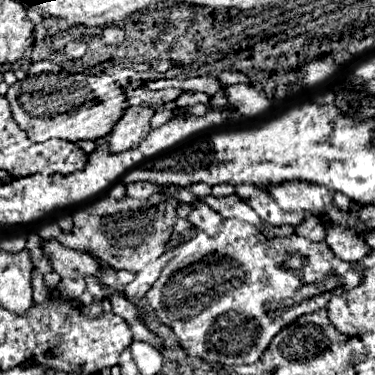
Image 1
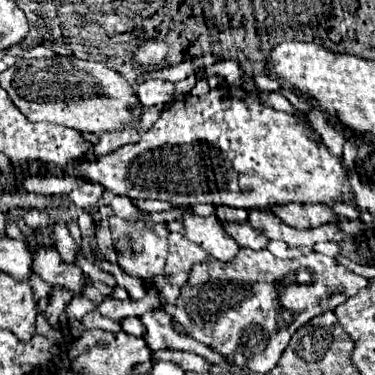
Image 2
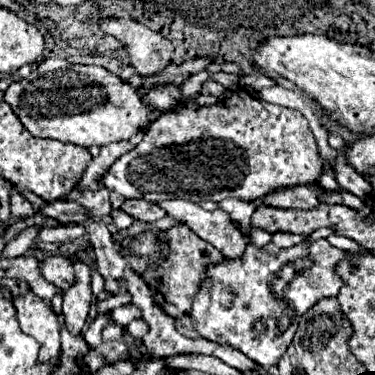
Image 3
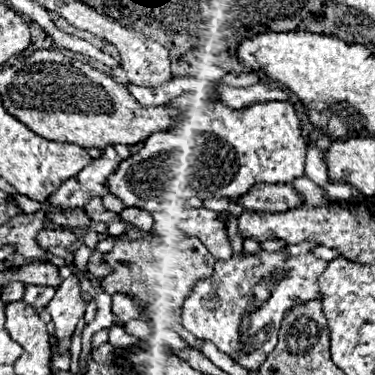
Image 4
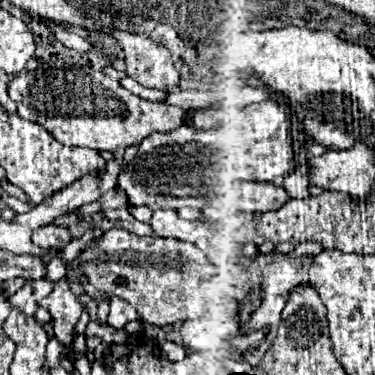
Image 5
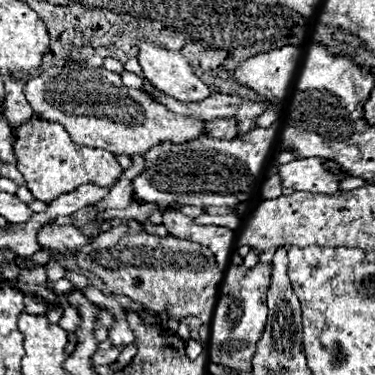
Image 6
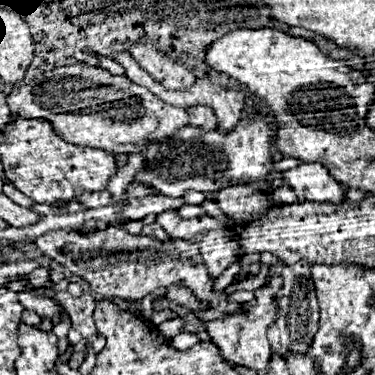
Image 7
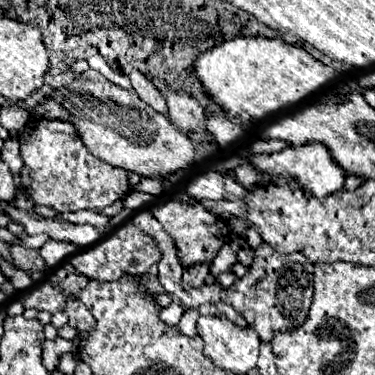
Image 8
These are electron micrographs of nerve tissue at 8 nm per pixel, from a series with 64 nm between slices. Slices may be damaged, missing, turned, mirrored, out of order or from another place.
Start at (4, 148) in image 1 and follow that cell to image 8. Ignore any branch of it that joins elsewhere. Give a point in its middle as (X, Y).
(59, 172)

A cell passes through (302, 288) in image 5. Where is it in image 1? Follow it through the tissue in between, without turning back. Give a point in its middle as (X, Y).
(312, 347)

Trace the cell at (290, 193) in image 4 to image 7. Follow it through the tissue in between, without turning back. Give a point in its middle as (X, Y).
(247, 202)

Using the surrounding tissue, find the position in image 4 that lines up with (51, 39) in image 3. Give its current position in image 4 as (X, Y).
(36, 26)

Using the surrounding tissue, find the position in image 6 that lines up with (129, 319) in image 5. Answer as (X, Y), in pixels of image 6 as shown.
(156, 322)

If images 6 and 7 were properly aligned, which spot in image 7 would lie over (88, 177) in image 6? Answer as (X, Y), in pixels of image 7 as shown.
(76, 175)

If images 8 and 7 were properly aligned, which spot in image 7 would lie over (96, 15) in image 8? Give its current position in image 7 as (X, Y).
(86, 5)

